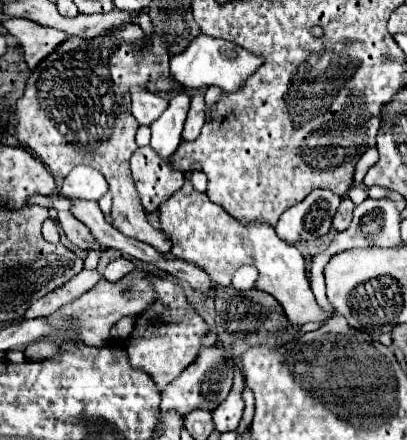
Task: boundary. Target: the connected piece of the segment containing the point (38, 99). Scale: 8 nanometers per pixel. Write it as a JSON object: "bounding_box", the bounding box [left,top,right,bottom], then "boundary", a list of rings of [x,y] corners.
{"bounding_box":[16,24,178,254],"boundary":[[[128,24],[118,32],[94,40],[70,38],[58,46],[58,50],[32,70],[26,92],[18,100],[16,138],[26,150],[36,152],[56,178],[64,178],[78,164],[96,168],[106,178],[114,196],[112,224],[124,236],[150,244],[160,254],[168,254],[172,242],[162,230],[148,224],[130,174],[130,156],[138,148],[134,142],[138,122],[130,112],[128,88],[138,84],[152,92],[168,92],[178,84],[168,72],[170,56],[166,42],[154,36],[154,46],[142,50],[142,40],[142,28]]]}

